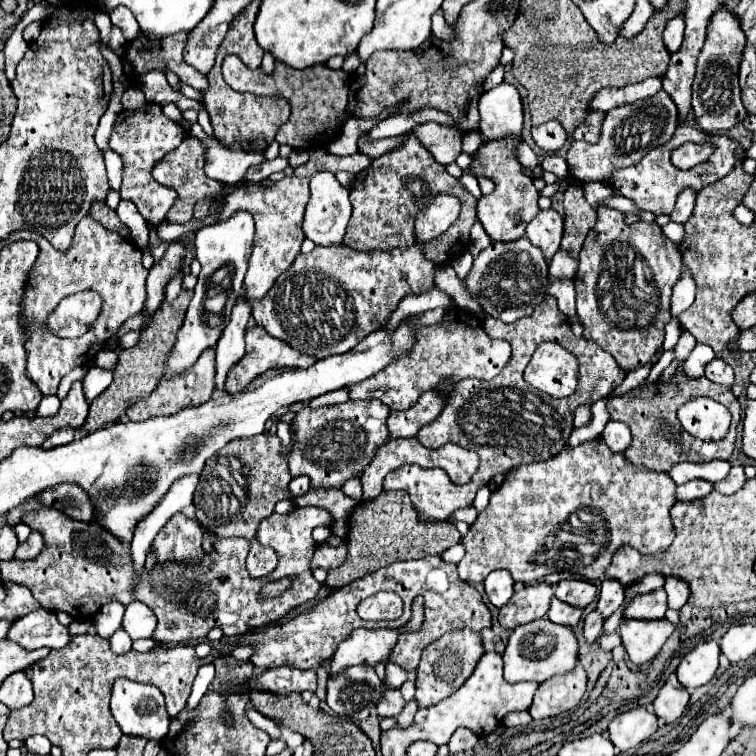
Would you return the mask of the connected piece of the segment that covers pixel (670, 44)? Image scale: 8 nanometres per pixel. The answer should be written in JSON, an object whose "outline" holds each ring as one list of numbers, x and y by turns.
{"outline":[[679,12,677,16,673,16,673,18,667,22,665,32,663,32,663,42,665,42,665,46,667,46,669,52,675,52,675,50,681,46,683,30,685,30,685,22,683,22,683,14]]}

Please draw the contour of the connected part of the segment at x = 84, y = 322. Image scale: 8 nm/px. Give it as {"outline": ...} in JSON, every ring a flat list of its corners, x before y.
{"outline":[[87,290,67,296,47,316,45,328,59,338,77,338,89,330,99,310,101,310,101,298,97,292]]}

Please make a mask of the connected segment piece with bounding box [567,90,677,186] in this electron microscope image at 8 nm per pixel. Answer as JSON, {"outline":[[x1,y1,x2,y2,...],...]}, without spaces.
{"outline":[[665,90,657,92,657,96,637,100,637,104,613,108,603,118,599,142,595,144,577,142,577,140,571,142,567,152,569,176,575,184,581,186,591,182,605,182,615,170,633,166,641,160,641,156,645,156,645,152,651,152,653,148,667,144,675,128,677,128,677,108]]}

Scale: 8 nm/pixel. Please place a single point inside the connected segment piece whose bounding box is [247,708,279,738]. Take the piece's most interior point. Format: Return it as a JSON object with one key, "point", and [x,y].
{"point":[263,722]}

